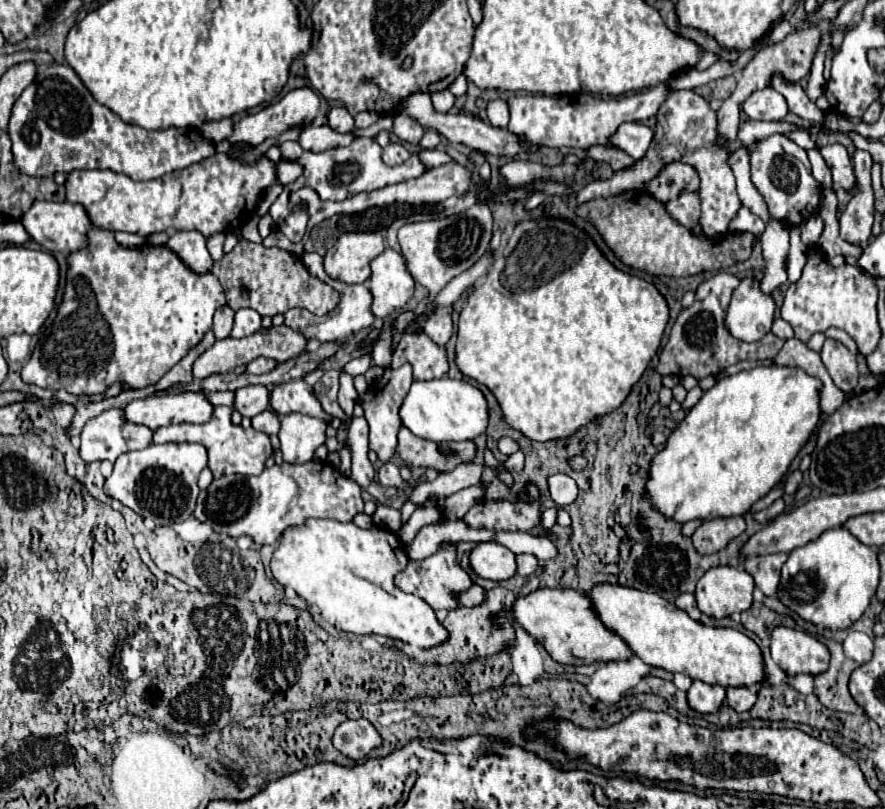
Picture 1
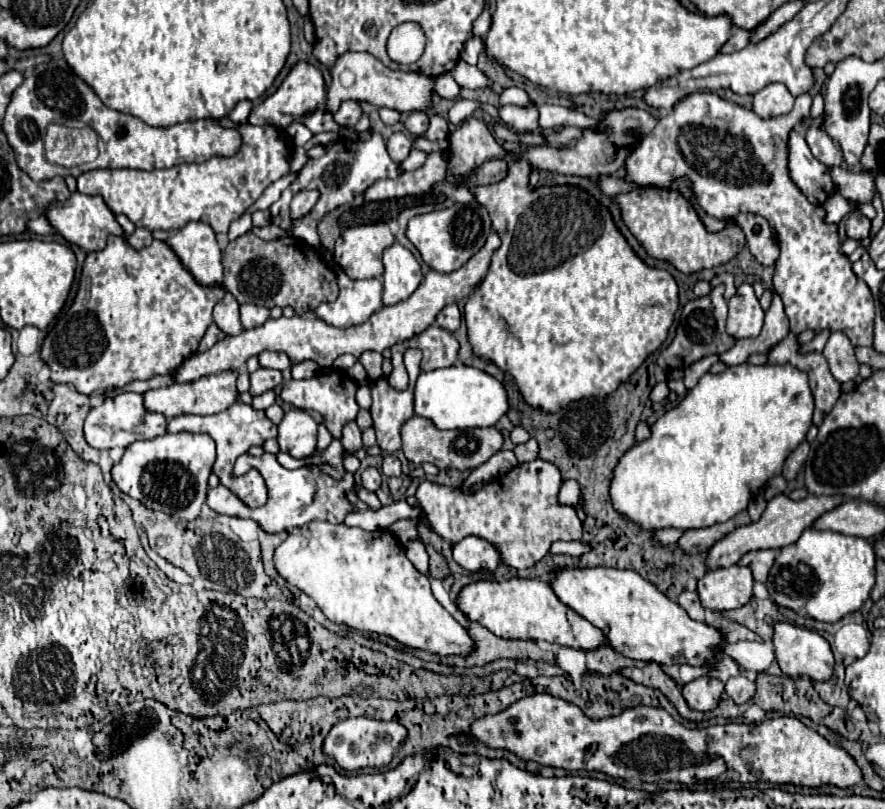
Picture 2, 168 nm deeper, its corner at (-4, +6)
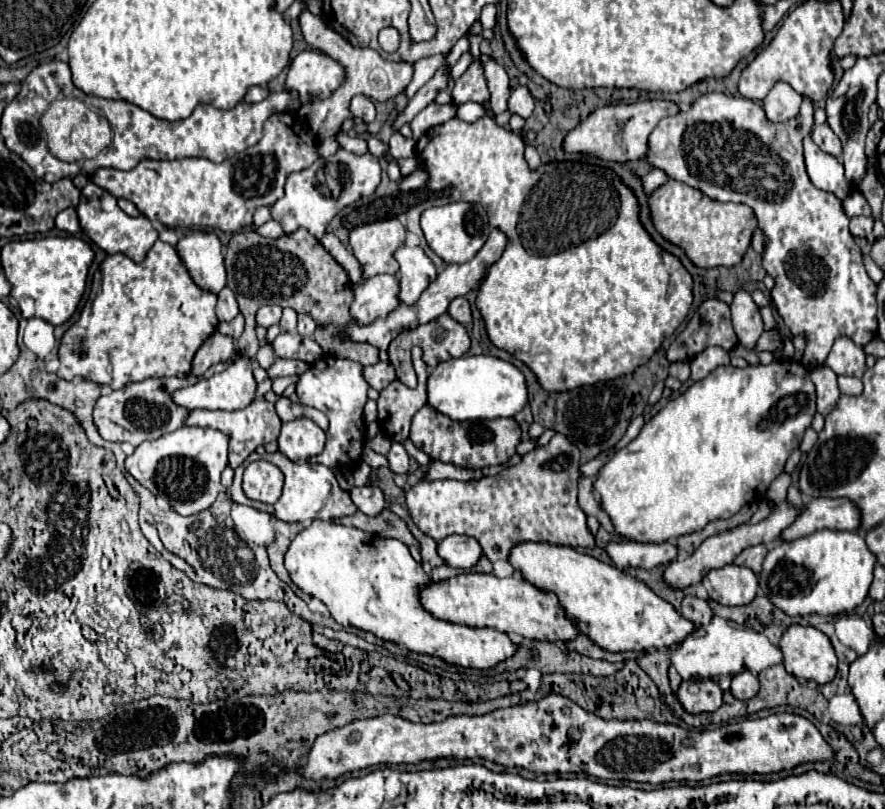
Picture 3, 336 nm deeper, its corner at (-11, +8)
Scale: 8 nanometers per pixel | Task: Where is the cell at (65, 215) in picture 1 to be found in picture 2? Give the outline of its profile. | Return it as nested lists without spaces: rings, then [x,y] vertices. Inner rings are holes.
[[[72,193],[70,199],[66,199],[64,203],[52,203],[52,207],[48,209],[46,217],[50,219],[50,223],[58,229],[58,233],[68,241],[78,245],[82,251],[92,253],[92,251],[102,251],[106,247],[106,239],[110,235],[118,235],[122,237],[132,249],[144,249],[148,247],[148,229],[146,227],[136,227],[132,235],[124,235],[124,229],[118,225],[114,213],[110,211],[110,207],[104,203],[102,197],[90,197],[84,193]]]

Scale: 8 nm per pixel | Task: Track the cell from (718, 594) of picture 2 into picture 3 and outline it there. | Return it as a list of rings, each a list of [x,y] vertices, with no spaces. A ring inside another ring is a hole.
[[[725,565],[721,569],[713,569],[701,581],[707,589],[709,597],[721,605],[747,605],[757,595],[757,575],[739,565]]]

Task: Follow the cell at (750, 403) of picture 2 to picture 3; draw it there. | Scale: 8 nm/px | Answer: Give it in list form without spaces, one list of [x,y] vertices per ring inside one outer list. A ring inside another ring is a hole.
[[[775,361],[769,365],[747,365],[745,369],[737,369],[731,365],[719,367],[719,369],[711,371],[705,379],[693,383],[693,387],[689,387],[683,395],[669,401],[665,409],[661,409],[649,423],[645,423],[645,427],[641,429],[637,439],[633,439],[627,447],[619,449],[617,453],[611,455],[607,465],[601,467],[597,481],[595,481],[595,491],[601,497],[601,507],[609,513],[615,529],[621,535],[625,535],[627,539],[639,541],[639,543],[663,543],[663,541],[699,531],[711,521],[727,519],[727,517],[735,515],[743,505],[765,497],[771,481],[775,477],[779,477],[779,473],[783,473],[787,457],[799,447],[805,429],[813,421],[813,415],[815,415],[815,385],[809,377],[809,371],[801,363],[797,363],[797,361]]]

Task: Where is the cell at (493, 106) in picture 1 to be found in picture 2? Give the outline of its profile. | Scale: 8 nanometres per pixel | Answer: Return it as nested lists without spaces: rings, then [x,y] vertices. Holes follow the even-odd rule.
[[[508,87],[500,93],[500,105],[518,105],[518,107],[530,107],[532,99],[530,95],[520,87]]]

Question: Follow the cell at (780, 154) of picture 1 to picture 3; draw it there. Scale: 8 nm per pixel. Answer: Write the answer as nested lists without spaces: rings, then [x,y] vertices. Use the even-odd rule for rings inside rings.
[[[807,135],[803,139],[803,147],[805,147],[805,165],[807,165],[807,175],[811,179],[811,183],[817,189],[829,191],[833,193],[837,199],[845,199],[851,191],[849,181],[845,179],[843,173],[843,165],[833,157],[823,153],[811,139],[811,135]]]

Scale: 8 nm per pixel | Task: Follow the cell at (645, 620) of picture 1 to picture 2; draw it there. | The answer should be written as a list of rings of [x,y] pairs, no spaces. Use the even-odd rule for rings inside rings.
[[[560,567],[552,573],[552,591],[556,597],[588,619],[594,627],[606,631],[606,643],[624,657],[654,661],[660,665],[708,663],[716,643],[722,643],[718,629],[694,621],[688,613],[666,595],[660,595],[652,583],[636,575],[636,571],[620,571],[608,567]]]

